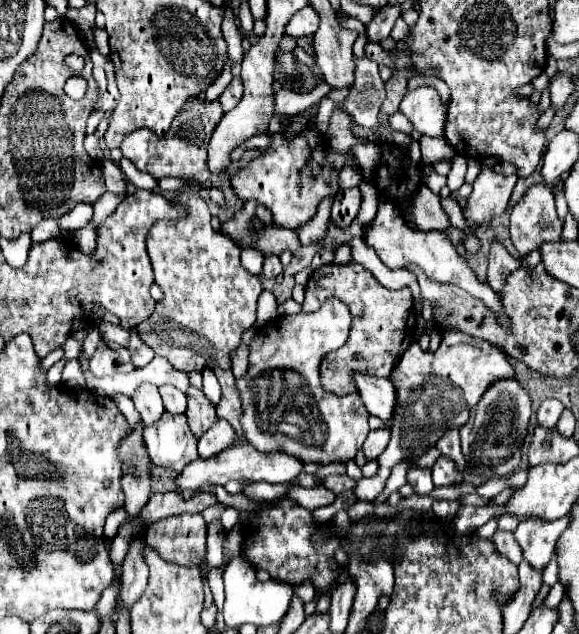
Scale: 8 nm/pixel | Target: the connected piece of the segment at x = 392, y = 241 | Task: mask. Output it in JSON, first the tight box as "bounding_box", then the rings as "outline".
{"bounding_box":[362,200,510,326],"outline":[[[380,200],[378,204],[378,212],[376,212],[376,218],[370,226],[366,226],[366,230],[362,232],[362,238],[368,246],[372,246],[378,254],[378,258],[392,270],[398,270],[402,268],[404,264],[412,262],[412,264],[418,264],[426,276],[430,276],[430,280],[434,282],[444,282],[444,284],[456,284],[460,288],[464,288],[468,294],[472,294],[474,298],[482,300],[484,304],[488,304],[496,316],[498,316],[498,322],[504,326],[510,326],[508,324],[508,316],[502,314],[502,302],[498,300],[498,296],[494,296],[494,292],[490,292],[488,286],[480,284],[474,276],[474,272],[470,270],[468,262],[464,258],[458,256],[456,248],[452,246],[452,242],[442,236],[442,232],[422,232],[422,230],[414,230],[410,226],[406,226],[406,222],[402,220],[400,216],[400,210],[390,204],[388,200]]]}

